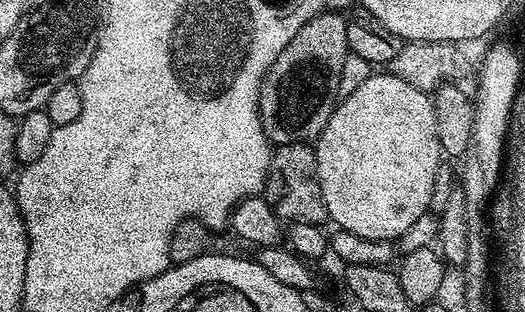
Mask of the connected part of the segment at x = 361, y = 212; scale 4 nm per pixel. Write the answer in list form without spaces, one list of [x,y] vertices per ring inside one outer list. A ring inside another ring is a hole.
[[[390,73],[371,74],[365,85],[338,100],[313,148],[327,217],[338,230],[357,233],[357,237],[395,241],[417,217],[428,214],[433,181],[441,165],[435,104],[428,92],[413,89],[409,81]]]

